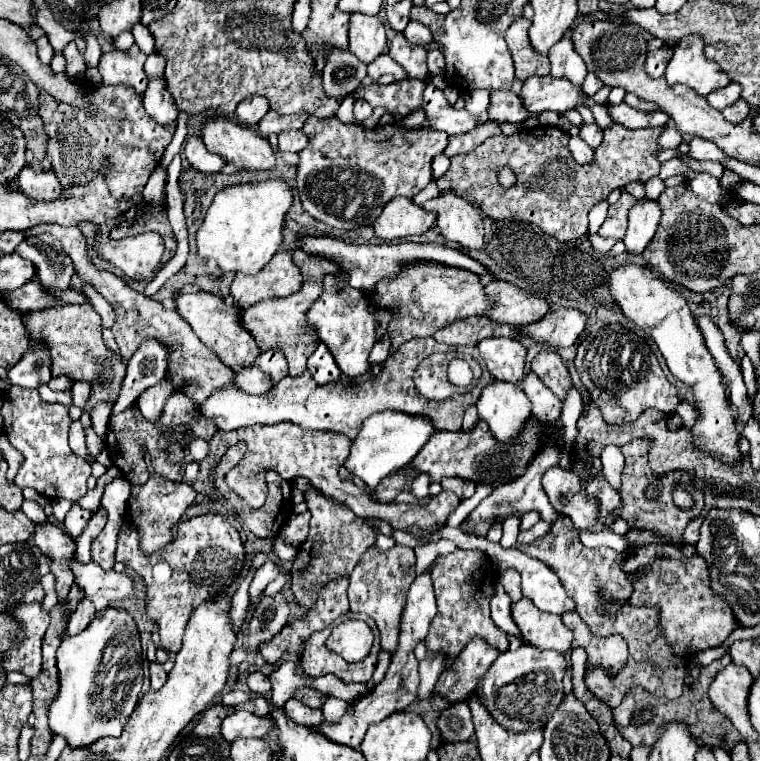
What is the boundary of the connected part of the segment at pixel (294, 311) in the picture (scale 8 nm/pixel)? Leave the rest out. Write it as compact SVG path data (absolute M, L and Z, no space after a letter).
M297 248L293 252L293 260L303 272L301 290L287 298L267 298L267 300L261 300L259 304L245 308L241 312L241 322L255 336L261 350L271 350L271 348L281 350L289 362L289 376L299 376L307 370L307 358L313 354L313 350L319 344L319 340L315 340L315 332L307 328L307 312L311 304L319 298L319 292L323 290L323 276L327 274L341 276L339 288L347 288L347 272L335 262L331 262L329 258L323 258L319 254L309 254L303 248Z

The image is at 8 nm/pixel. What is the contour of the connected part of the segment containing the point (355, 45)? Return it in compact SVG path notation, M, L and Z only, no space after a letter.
M353 14L349 24L349 50L365 64L373 62L385 48L385 26L379 16Z

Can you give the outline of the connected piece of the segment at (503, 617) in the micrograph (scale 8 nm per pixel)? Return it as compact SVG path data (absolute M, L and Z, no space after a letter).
M497 575L494 584L493 598L491 598L491 618L493 622L507 632L509 636L517 636L521 640L521 644L527 644L527 640L523 640L523 634L519 632L515 620L511 620L511 598L505 594L501 584L500 575Z

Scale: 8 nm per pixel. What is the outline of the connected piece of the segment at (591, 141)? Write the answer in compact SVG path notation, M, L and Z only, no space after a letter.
M583 124L579 136L581 136L591 148L597 148L597 146L601 144L601 140L603 140L603 130L601 130L597 124Z

